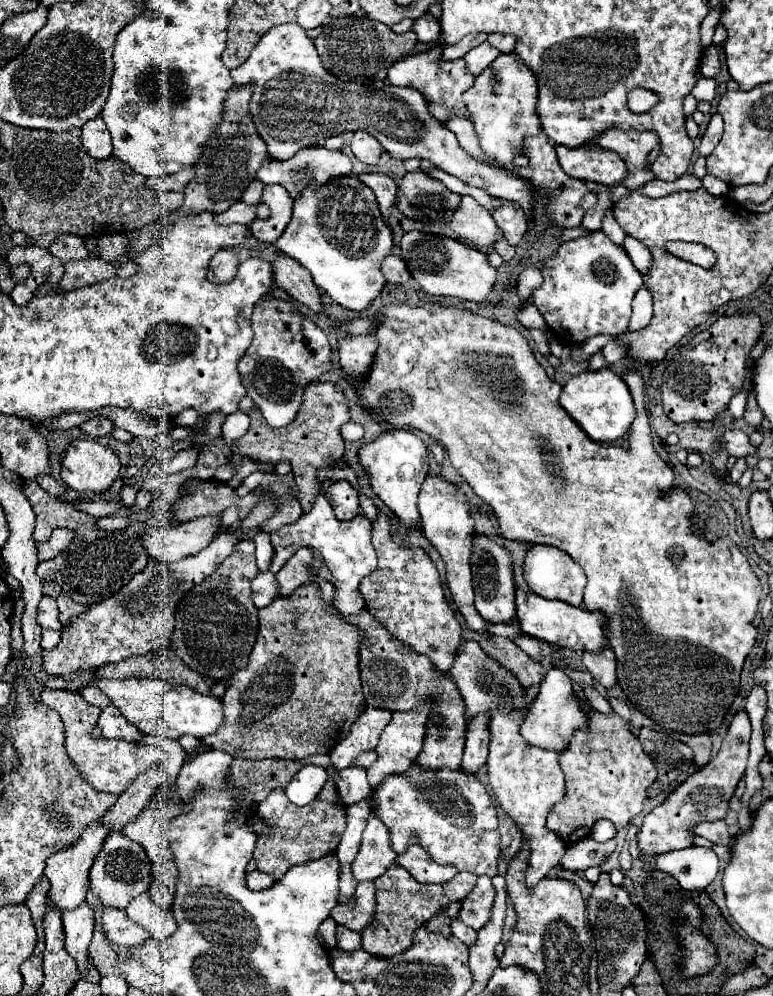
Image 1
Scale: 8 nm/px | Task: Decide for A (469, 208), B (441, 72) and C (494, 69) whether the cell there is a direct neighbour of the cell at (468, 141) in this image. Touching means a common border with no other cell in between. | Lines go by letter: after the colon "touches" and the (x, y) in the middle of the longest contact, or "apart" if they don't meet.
A: apart
B: touches (456, 115)
C: touches (478, 142)

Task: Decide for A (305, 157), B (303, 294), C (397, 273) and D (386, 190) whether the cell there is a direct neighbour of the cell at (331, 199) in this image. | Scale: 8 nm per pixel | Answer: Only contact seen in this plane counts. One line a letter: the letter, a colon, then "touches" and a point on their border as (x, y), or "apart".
A: touches (320, 182)
B: touches (304, 267)
C: touches (380, 267)
D: touches (374, 195)

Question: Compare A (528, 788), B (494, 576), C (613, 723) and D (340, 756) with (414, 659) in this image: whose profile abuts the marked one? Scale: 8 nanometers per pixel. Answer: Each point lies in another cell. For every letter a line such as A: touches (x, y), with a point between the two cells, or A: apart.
A: touches (460, 695)
B: apart
C: apart
D: touches (380, 707)

